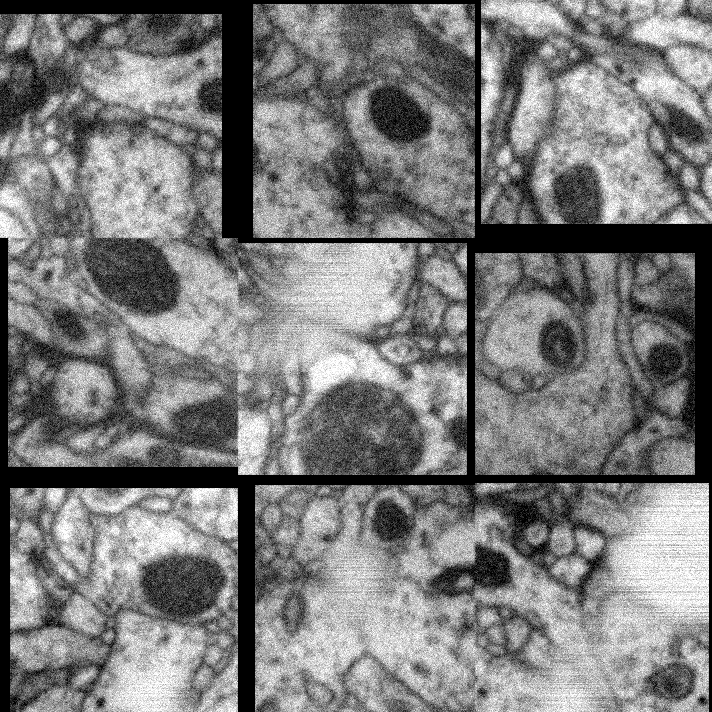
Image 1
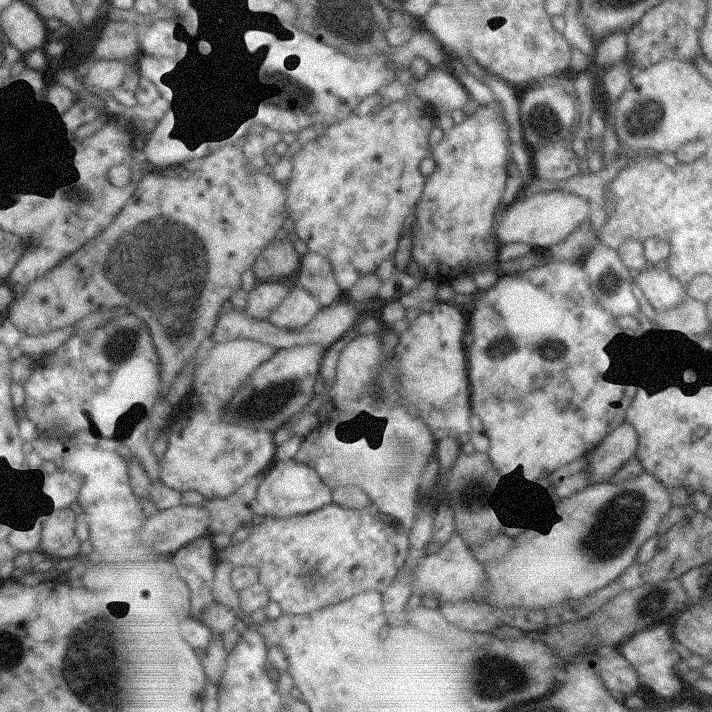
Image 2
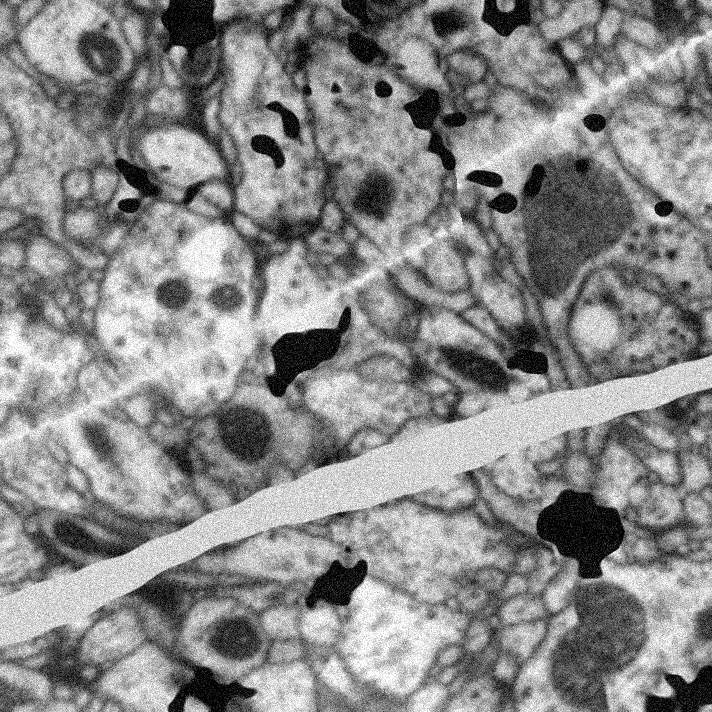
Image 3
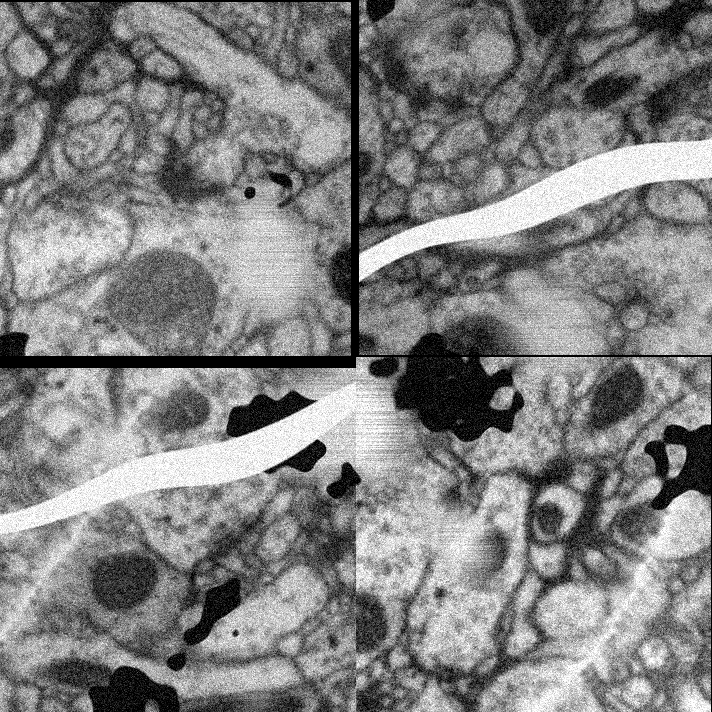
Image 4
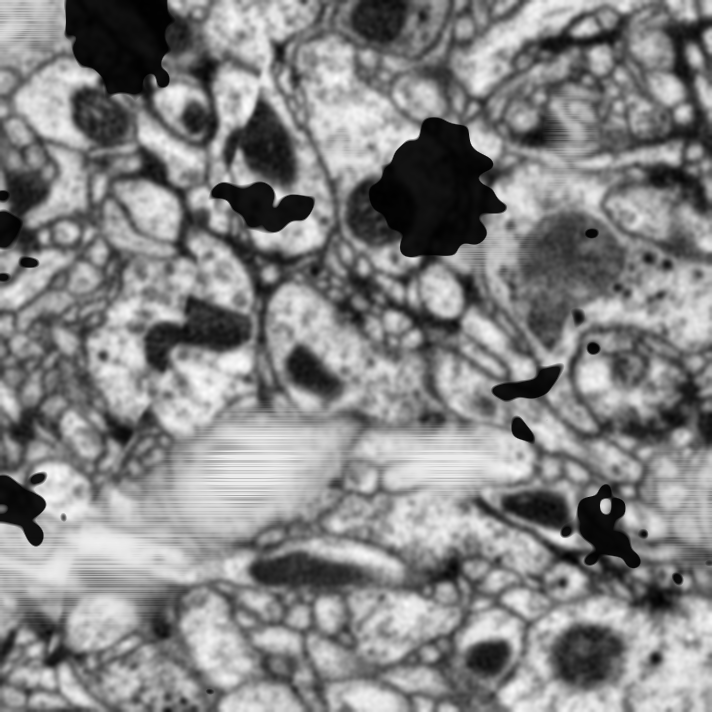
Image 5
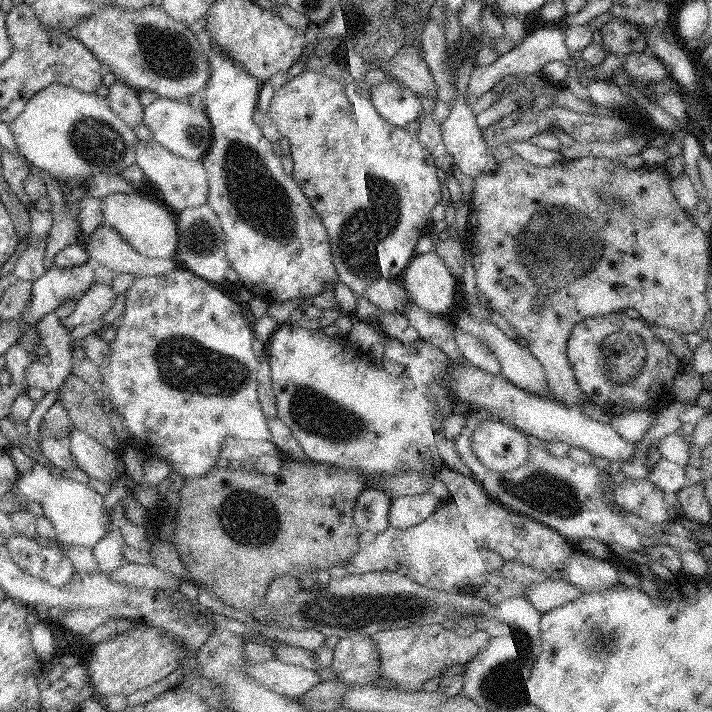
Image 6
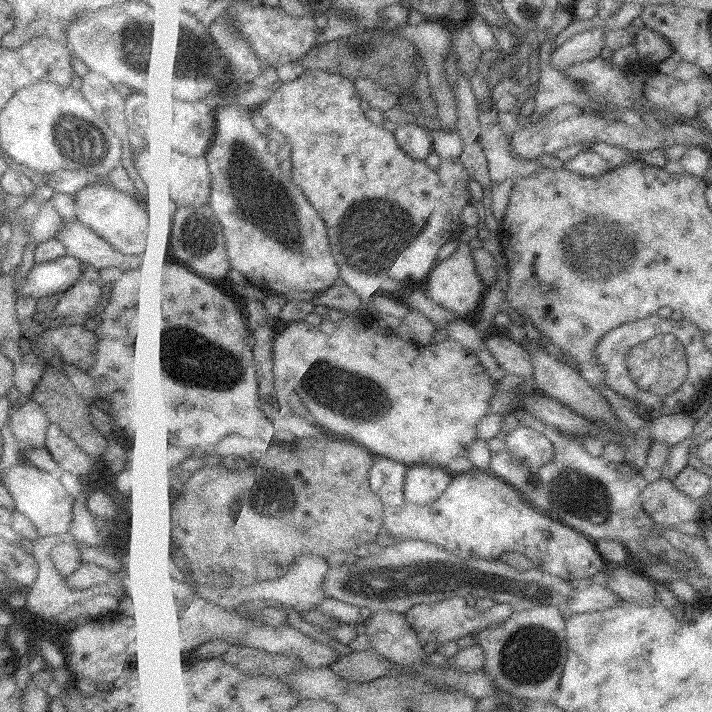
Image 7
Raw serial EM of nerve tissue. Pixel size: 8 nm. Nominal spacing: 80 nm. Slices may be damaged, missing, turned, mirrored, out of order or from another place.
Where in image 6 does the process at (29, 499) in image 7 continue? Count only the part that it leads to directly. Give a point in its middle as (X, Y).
(78, 513)

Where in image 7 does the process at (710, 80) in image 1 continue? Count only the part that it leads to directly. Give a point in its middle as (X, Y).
(453, 283)

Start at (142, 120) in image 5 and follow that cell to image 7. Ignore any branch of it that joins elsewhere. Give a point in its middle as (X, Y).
(188, 181)

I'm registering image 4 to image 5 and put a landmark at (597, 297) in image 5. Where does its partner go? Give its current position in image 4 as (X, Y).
(129, 335)

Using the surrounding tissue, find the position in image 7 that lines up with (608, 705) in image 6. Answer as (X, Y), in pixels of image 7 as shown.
(624, 710)

